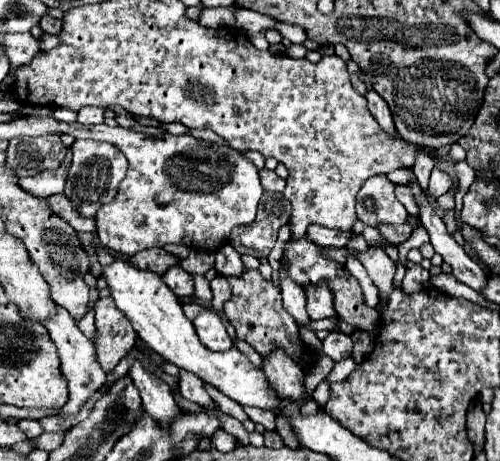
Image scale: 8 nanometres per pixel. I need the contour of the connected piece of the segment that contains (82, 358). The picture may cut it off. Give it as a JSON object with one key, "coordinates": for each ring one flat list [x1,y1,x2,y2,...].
{"coordinates":[[58,308,50,318,42,320,42,324,50,330,50,338,58,346,62,374,64,374,64,378,68,382,68,390,70,390,70,400,64,404,62,414,76,414,82,408,82,404,86,402,86,398,90,398,90,394,94,394,96,390,102,388,102,384,106,380,106,372,102,370,102,366,96,360,94,344,80,332,76,322,70,318,70,314,64,308]]}

